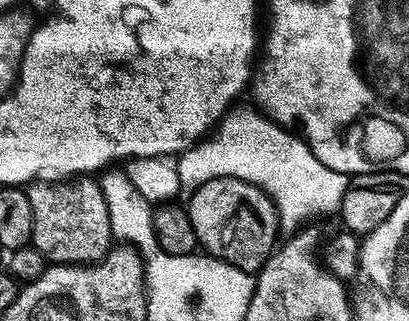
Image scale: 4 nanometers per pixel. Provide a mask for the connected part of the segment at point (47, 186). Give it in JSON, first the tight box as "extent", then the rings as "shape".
{"extent":[25,178,112,264],"shape":[[[38,178],[25,189],[32,202],[33,247],[54,264],[101,260],[112,247],[108,202],[104,202],[101,183],[94,178],[62,178],[59,184],[54,180]]]}

